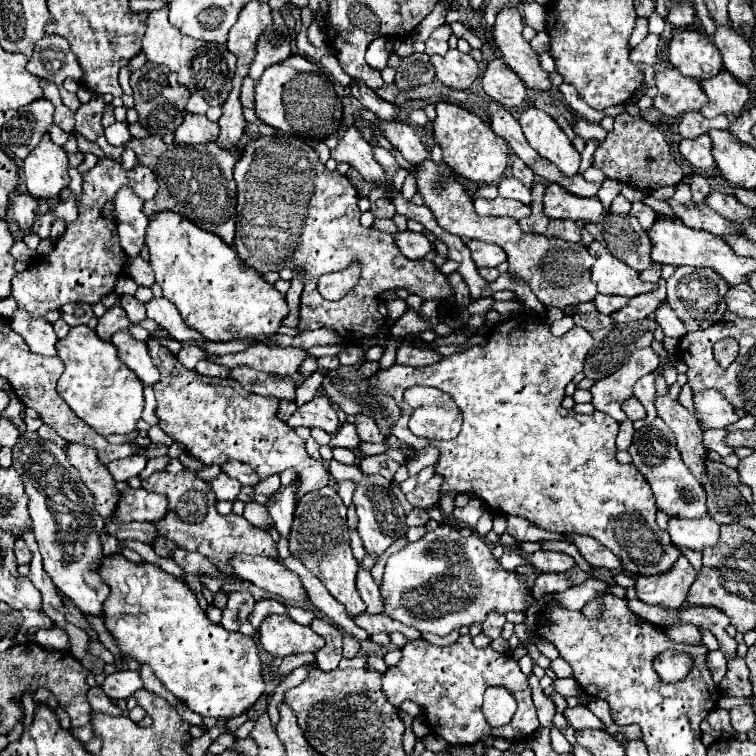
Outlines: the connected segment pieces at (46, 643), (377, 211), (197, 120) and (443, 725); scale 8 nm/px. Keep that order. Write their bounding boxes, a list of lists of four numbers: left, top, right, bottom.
[[33,626,69,650],[369,198,397,218],[175,114,219,144],[383,634,539,746]]

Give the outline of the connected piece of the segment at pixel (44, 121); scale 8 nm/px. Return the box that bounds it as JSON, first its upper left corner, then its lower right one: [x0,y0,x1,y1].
[1,98,55,160]

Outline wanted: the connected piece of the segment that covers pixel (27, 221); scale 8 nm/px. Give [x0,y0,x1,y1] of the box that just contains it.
[11,194,39,232]

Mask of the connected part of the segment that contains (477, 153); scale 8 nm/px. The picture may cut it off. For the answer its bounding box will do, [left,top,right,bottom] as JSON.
[433,102,509,184]

